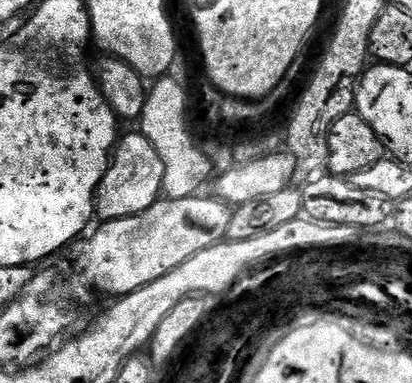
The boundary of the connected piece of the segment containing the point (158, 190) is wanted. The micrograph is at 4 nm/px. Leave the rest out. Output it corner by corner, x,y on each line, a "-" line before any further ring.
141,133
127,135
118,140
107,164
107,171
95,195
95,214
100,220
133,217
145,213
149,205
163,195
163,162
150,141

